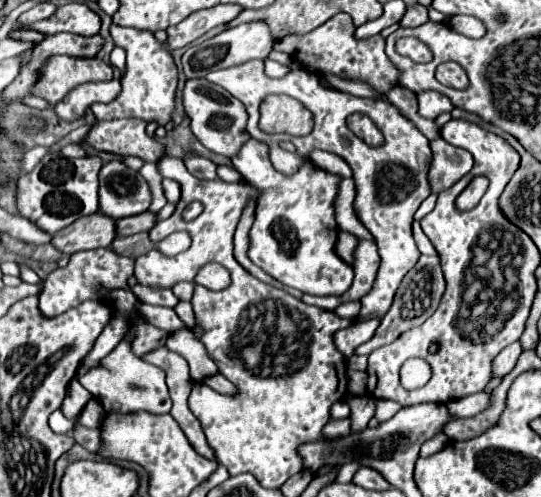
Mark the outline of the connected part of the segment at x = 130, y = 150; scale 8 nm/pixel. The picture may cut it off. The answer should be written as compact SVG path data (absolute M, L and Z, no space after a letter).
M142 119L96 121L84 141L96 151L108 151L122 157L134 155L144 161L158 161L164 151L160 141L146 135Z

